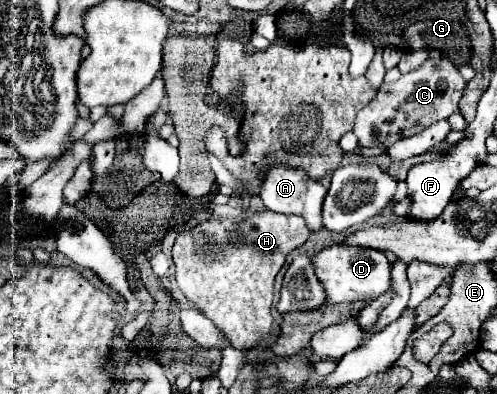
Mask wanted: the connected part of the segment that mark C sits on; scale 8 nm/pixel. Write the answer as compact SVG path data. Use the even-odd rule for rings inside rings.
M430 57L424 65L402 75L398 81L388 85L384 83L376 97L356 115L354 135L358 137L358 145L388 149L396 141L418 135L440 119L448 119L458 111L458 101L462 99L466 83L468 81L458 73L448 57Z

